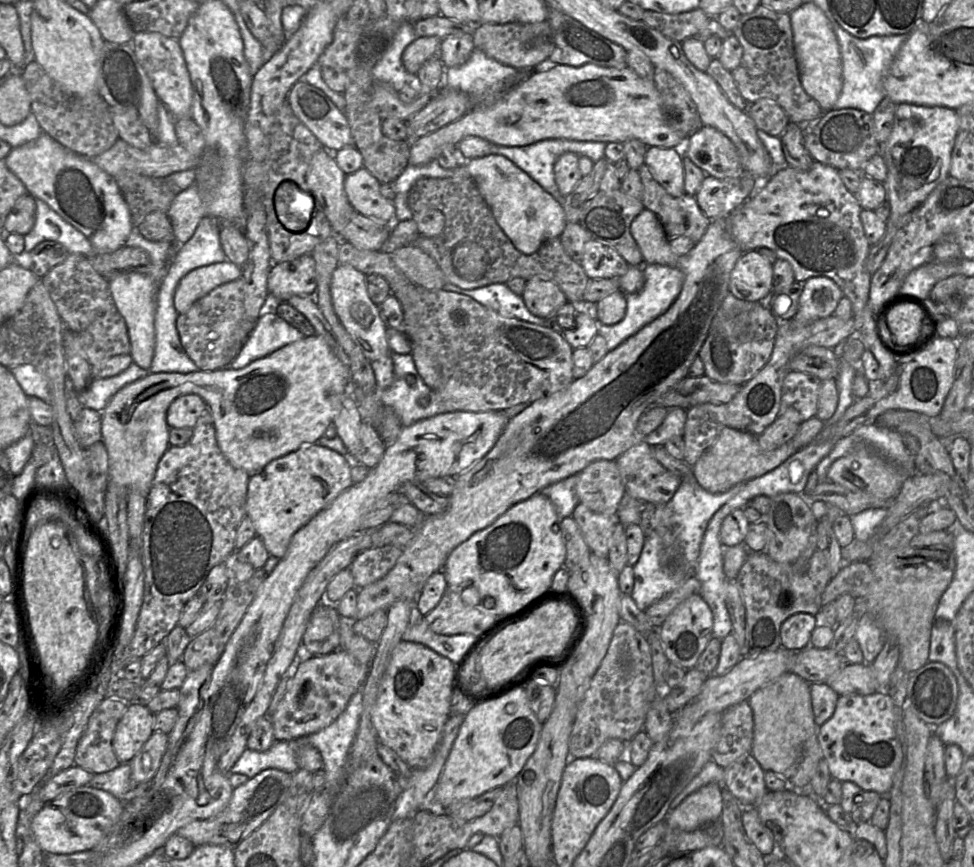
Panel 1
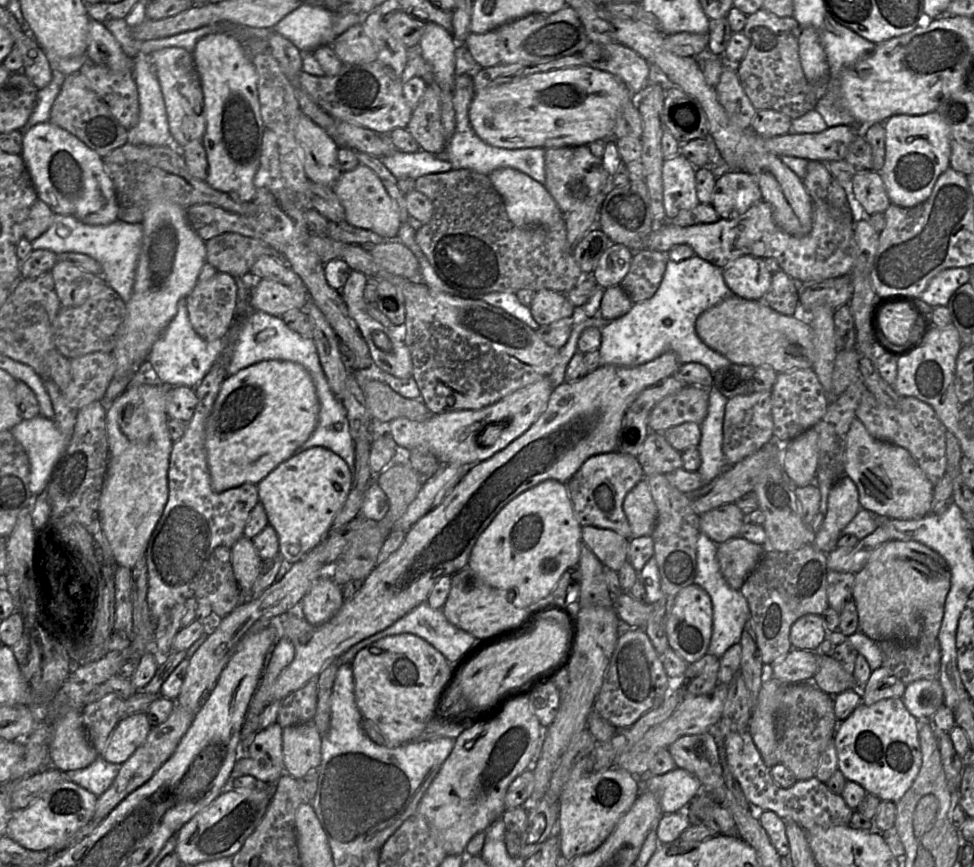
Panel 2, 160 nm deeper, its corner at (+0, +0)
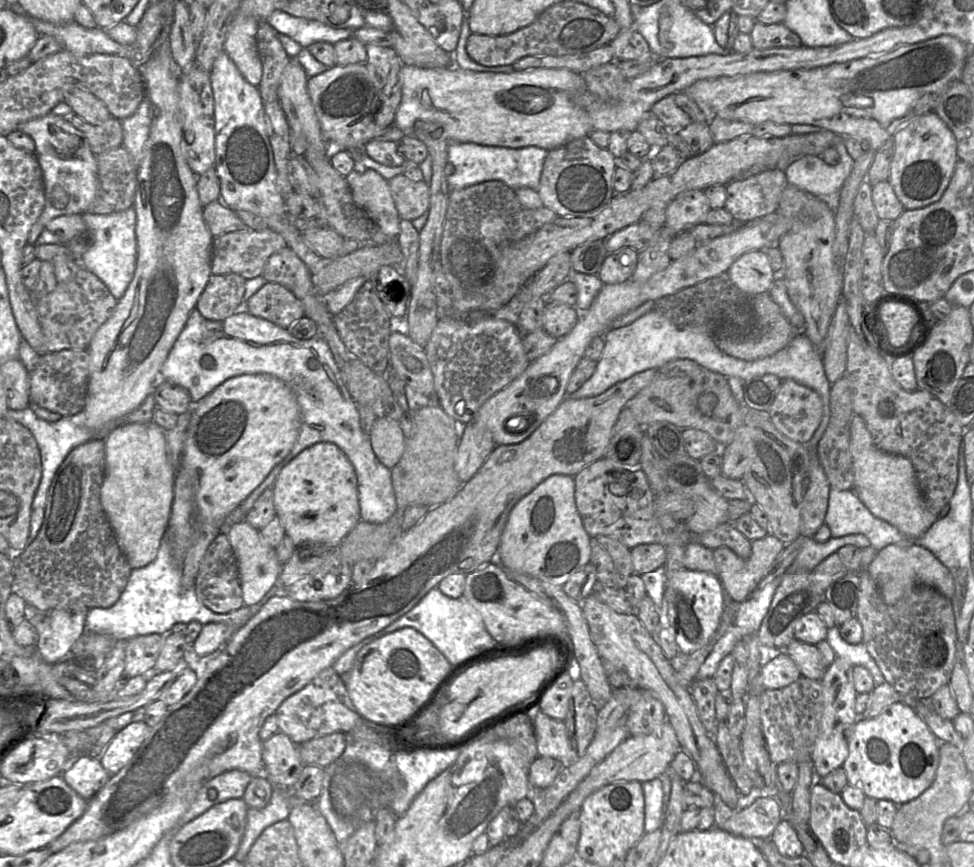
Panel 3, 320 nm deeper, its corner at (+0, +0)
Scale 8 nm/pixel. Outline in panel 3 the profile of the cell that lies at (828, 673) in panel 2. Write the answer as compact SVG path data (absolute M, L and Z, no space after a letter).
M794 638L782 651L797 664L802 677L822 681L827 668L823 665L821 654L815 645Z

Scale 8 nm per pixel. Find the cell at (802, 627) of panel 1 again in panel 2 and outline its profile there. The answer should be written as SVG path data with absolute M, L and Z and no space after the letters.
M806 614L797 619L790 628L792 649L818 652L818 647L827 634L821 615Z

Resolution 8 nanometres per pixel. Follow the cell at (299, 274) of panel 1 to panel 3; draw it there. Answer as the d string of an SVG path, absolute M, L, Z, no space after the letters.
M267 282L248 300L249 313L289 329L305 316L302 303L292 291L278 283Z

